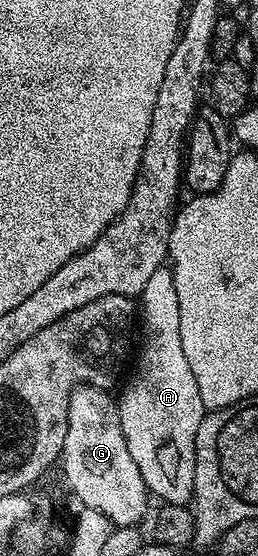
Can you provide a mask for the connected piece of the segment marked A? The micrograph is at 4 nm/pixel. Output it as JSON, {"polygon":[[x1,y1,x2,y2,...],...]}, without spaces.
{"polygon":[[167,266,153,270,149,282,145,282,145,290,141,290,137,298,137,316,141,324,143,320,143,353,135,364,135,373,132,374,123,397,120,395,117,400,121,430,125,434,129,454,133,454,133,462,137,462,137,470,141,470,141,478,145,478,148,493,152,497,160,496,163,504,187,504,192,499,195,435,197,426,201,426,205,415,201,390,197,390,197,380,193,378,189,358,185,358,185,350,181,350,180,314,181,306,177,306,174,271]]}

